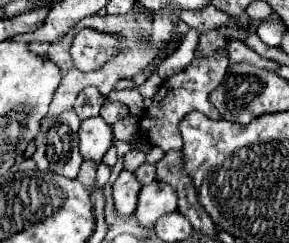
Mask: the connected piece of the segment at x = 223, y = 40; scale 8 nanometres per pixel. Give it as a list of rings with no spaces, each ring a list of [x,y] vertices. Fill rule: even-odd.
[[[212,30],[208,34],[200,34],[198,40],[198,48],[194,52],[194,60],[180,72],[170,76],[168,80],[162,82],[160,90],[154,94],[154,102],[144,110],[144,114],[140,116],[140,132],[148,138],[148,142],[152,146],[158,146],[166,152],[170,150],[180,150],[182,148],[182,136],[178,132],[178,122],[192,110],[200,110],[204,112],[208,118],[212,120],[220,120],[218,110],[210,104],[208,96],[210,92],[222,82],[226,68],[228,68],[228,54],[226,54],[226,46],[230,44],[230,36],[220,34],[218,30]]]

